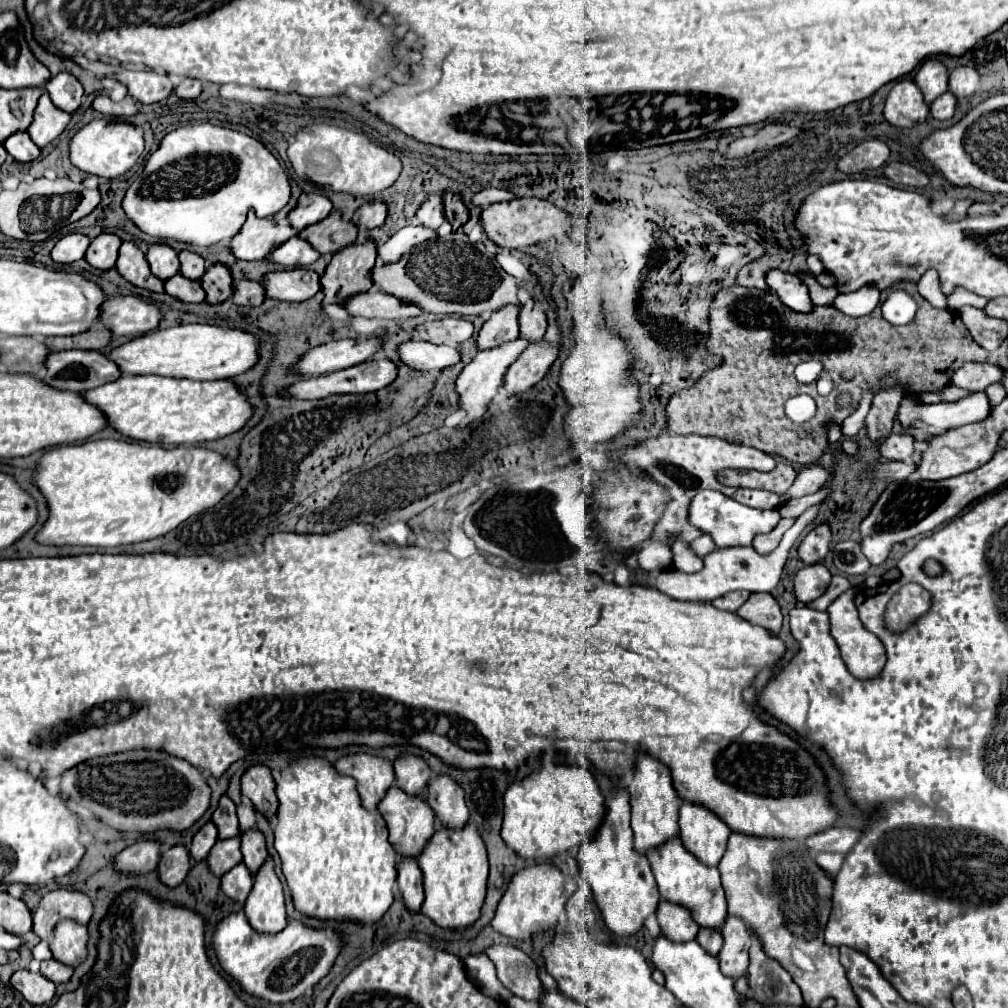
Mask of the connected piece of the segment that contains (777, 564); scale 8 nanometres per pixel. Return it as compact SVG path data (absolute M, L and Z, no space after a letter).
M811 505L809 509L805 509L795 519L795 525L783 535L783 541L779 543L779 547L769 555L759 555L759 553L755 553L753 547L747 547L747 549L717 549L715 553L705 557L705 567L697 573L681 573L677 569L663 571L657 577L657 587L665 595L669 595L673 599L681 599L681 601L689 601L689 599L693 599L693 601L713 601L713 599L717 599L717 597L721 597L729 591L737 591L737 589L745 589L745 591L751 591L751 593L773 591L775 585L781 579L781 571L783 571L785 561L787 561L789 549L799 539L803 529L809 523L815 521L817 513L819 513L819 505Z

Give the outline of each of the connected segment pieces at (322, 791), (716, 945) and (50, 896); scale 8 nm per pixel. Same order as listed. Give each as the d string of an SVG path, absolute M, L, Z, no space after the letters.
M299 759L295 763L291 763L287 769L281 771L281 779L277 781L277 799L279 799L279 811L277 811L277 823L275 823L275 849L281 857L281 871L285 875L287 887L291 891L293 897L293 905L301 915L319 919L319 921L353 921L353 923L361 923L361 925L373 925L379 923L383 919L383 915L389 911L393 899L395 899L395 881L397 881L397 853L391 847L391 843L387 841L387 827L385 821L381 817L381 813L367 813L367 809L361 807L361 797L355 789L355 779L337 775L333 765L327 763L325 759Z
M699 929L695 939L709 955L717 955L721 951L721 935L715 929Z
M51 891L47 893L39 907L33 911L33 931L41 939L51 939L55 925L63 919L79 921L81 925L89 925L93 917L93 903L85 893L79 891Z

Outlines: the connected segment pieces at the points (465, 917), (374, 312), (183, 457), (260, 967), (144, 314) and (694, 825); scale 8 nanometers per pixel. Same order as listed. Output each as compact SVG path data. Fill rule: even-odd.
M465 825L461 831L439 829L431 837L429 845L417 859L419 869L423 871L425 901L421 913L427 915L441 929L457 931L471 927L481 917L481 907L487 891L487 851L475 829L475 825Z
M378 285L373 286L367 293L355 293L341 305L351 317L367 317L367 319L401 319L421 315L415 305L403 303L397 297L381 293Z
M99 439L87 440L87 443L81 445L65 445L65 447L57 447L49 453L45 453L41 457L41 471L35 473L35 485L41 489L41 493L47 497L47 505L49 505L49 521L47 525L37 533L37 541L45 543L45 545L91 545L91 547L117 547L117 545L129 545L129 543L139 543L139 541L147 541L147 539L155 539L161 537L165 533L169 533L171 529L175 529L177 525L181 525L185 521L185 517L193 517L200 515L212 509L227 493L231 493L235 489L235 485L241 479L241 471L237 467L235 461L231 461L229 457L211 451L211 449L203 449L203 447L187 447L187 445L179 445L179 447L159 447L159 445L141 445L139 441L129 441L124 439Z
M237 911L219 921L213 933L213 949L221 969L231 975L245 993L269 1003L287 1003L301 997L329 973L341 949L341 939L331 931L307 929L299 921L289 921L287 929L277 933L277 937L263 937L261 933L253 933L245 913Z
M139 295L109 299L103 305L101 323L111 325L113 335L143 335L155 331L163 319L163 311L155 303L143 301Z
M683 803L679 809L679 829L679 837L691 855L707 867L719 865L731 835L731 829L725 823L709 809Z

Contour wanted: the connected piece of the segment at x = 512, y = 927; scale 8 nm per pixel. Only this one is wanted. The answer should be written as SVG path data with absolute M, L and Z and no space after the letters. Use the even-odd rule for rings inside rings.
M553 865L527 867L511 879L505 895L499 901L499 907L497 907L497 913L491 921L491 925L495 931L499 931L501 935L505 935L509 939L515 939L515 941L531 939L539 931L555 929L557 919L559 919L561 911L565 909L567 899L573 893L575 893L575 881L567 879L557 867L553 867Z

